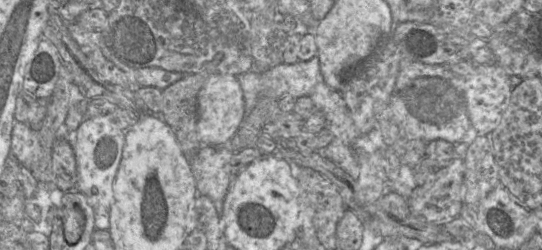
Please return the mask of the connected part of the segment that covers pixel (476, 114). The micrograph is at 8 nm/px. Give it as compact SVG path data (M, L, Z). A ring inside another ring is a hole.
M482 64L475 65L469 75L461 78L464 78L464 97L472 126L479 135L491 135L493 130L499 125L510 102L512 88L510 86L509 75L497 64Z

